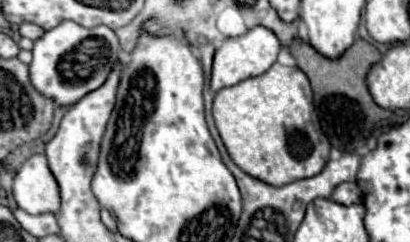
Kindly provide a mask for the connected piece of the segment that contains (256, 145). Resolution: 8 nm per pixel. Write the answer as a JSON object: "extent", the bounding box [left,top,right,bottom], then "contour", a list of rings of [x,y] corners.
{"extent":[212,63,330,187],"contour":[[[274,63],[258,77],[220,89],[214,95],[212,115],[232,161],[244,173],[270,185],[280,187],[314,177],[328,161],[330,141],[324,137],[314,111],[310,81],[298,67]]]}

